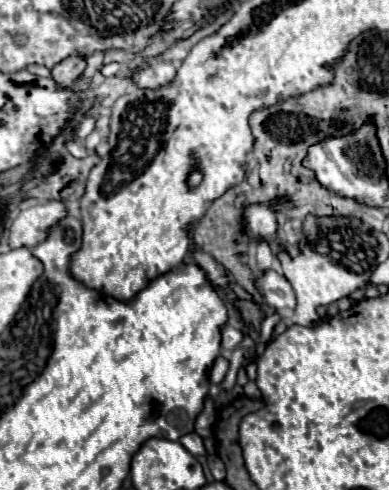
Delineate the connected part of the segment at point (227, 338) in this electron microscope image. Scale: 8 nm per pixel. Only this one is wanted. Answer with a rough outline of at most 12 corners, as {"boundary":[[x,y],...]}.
{"boundary":[[230,323],[220,327],[222,347],[232,351],[240,341],[242,333]]}

